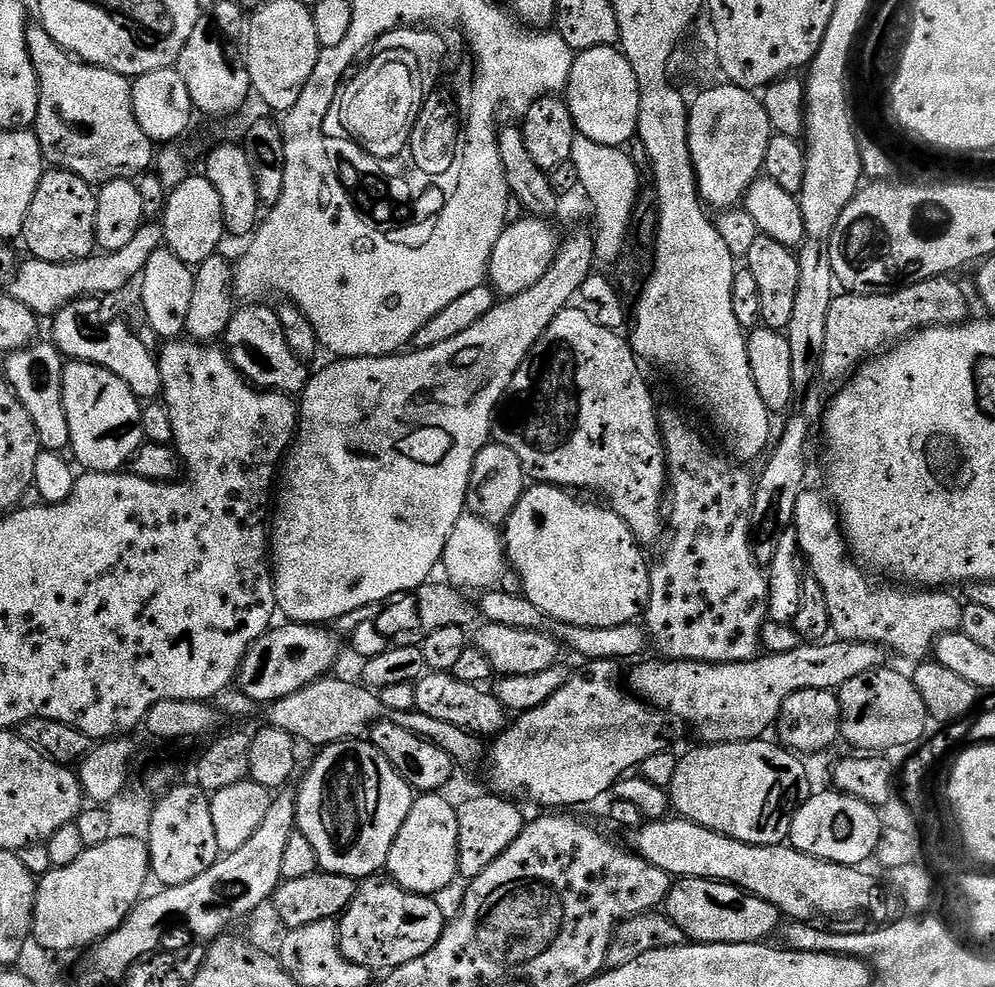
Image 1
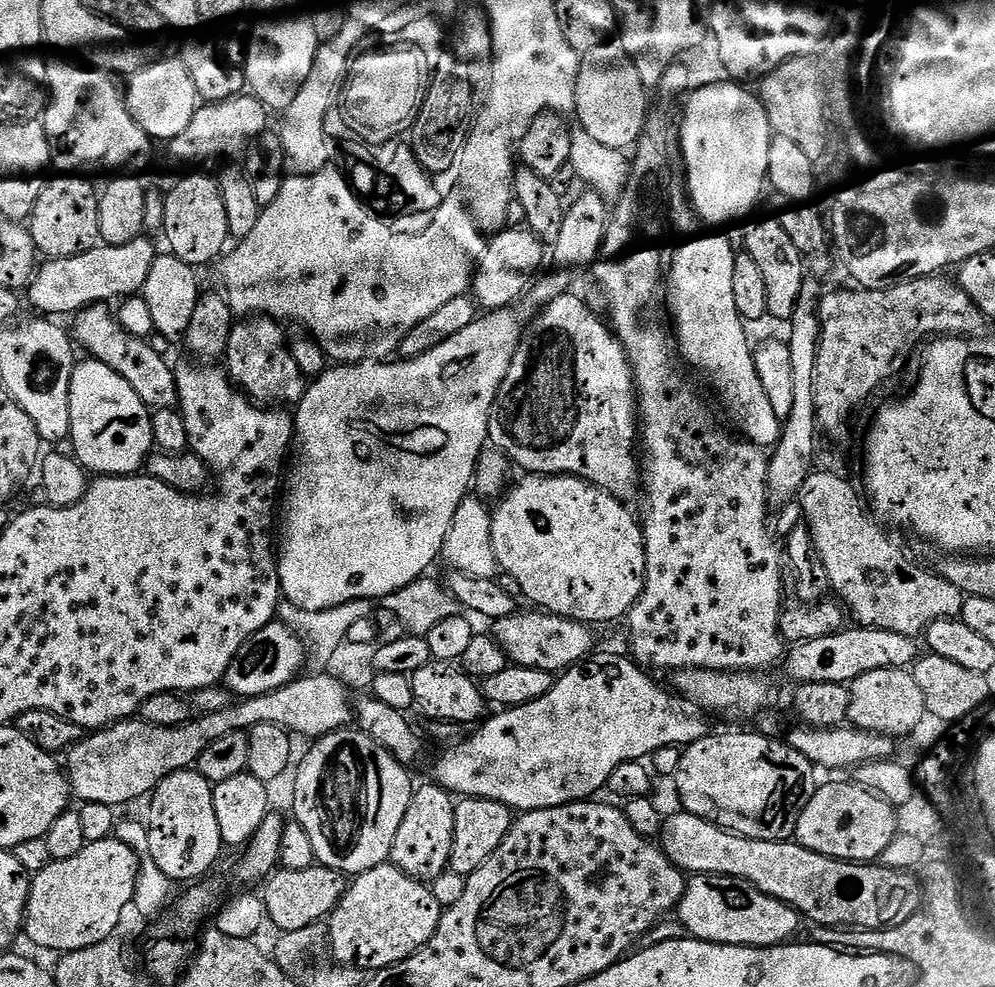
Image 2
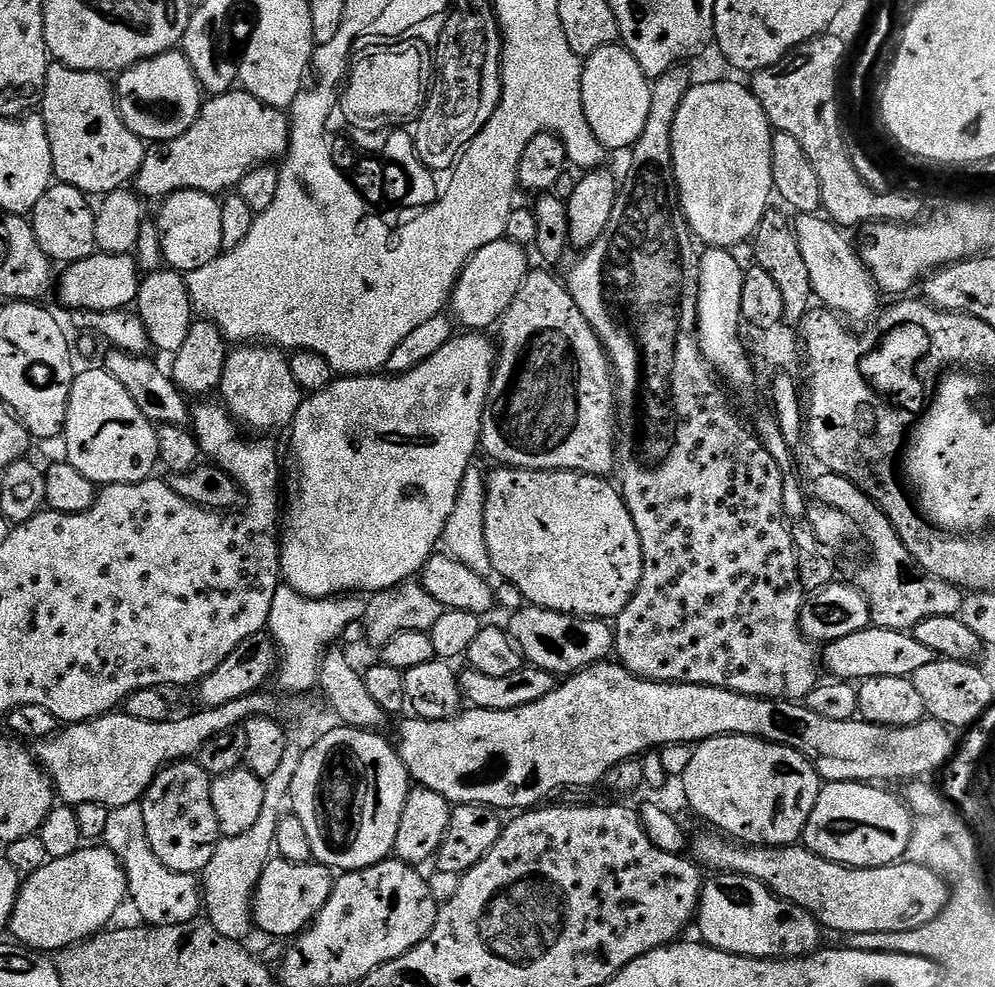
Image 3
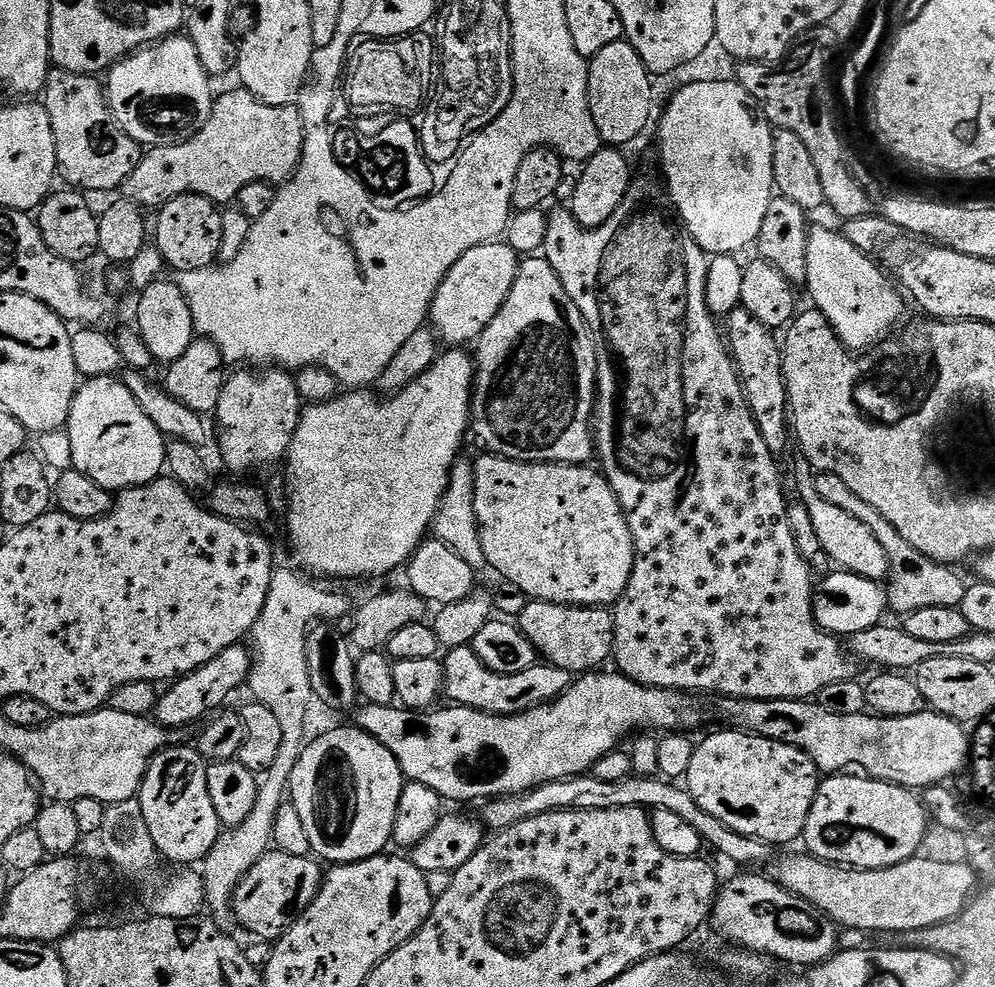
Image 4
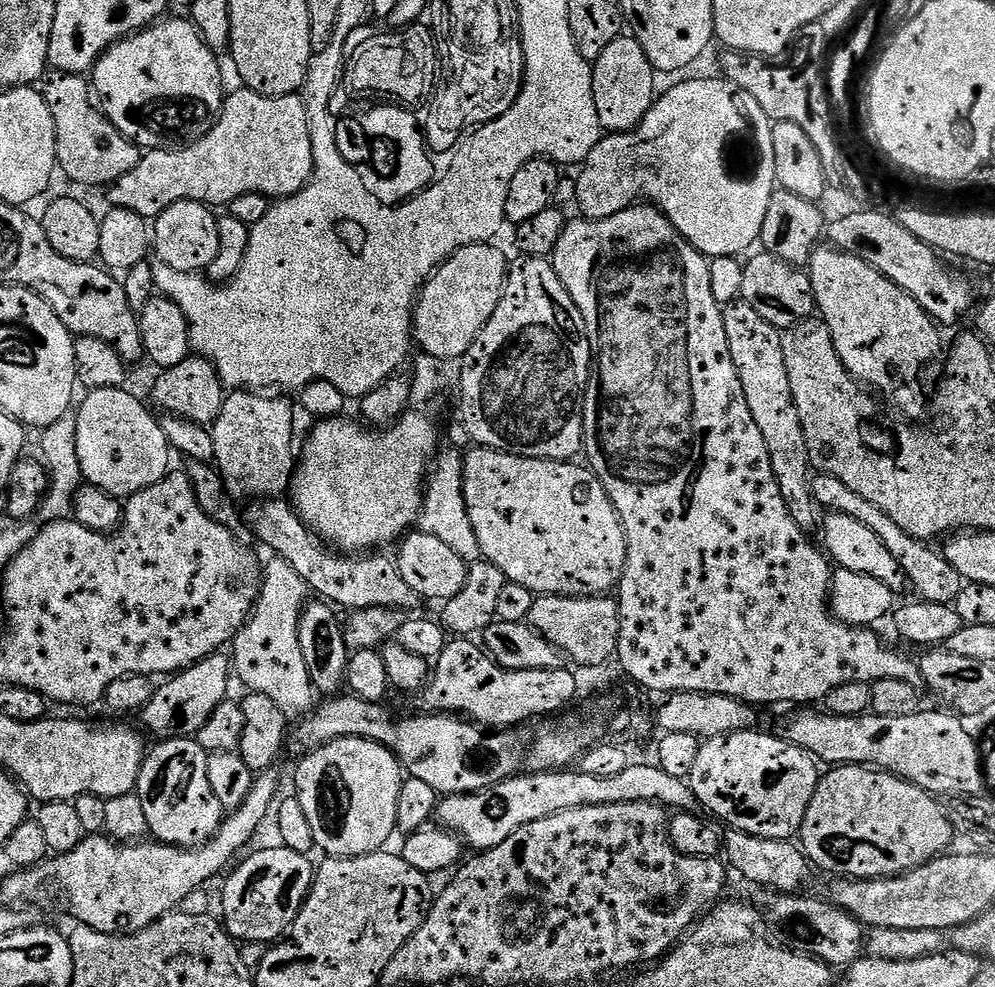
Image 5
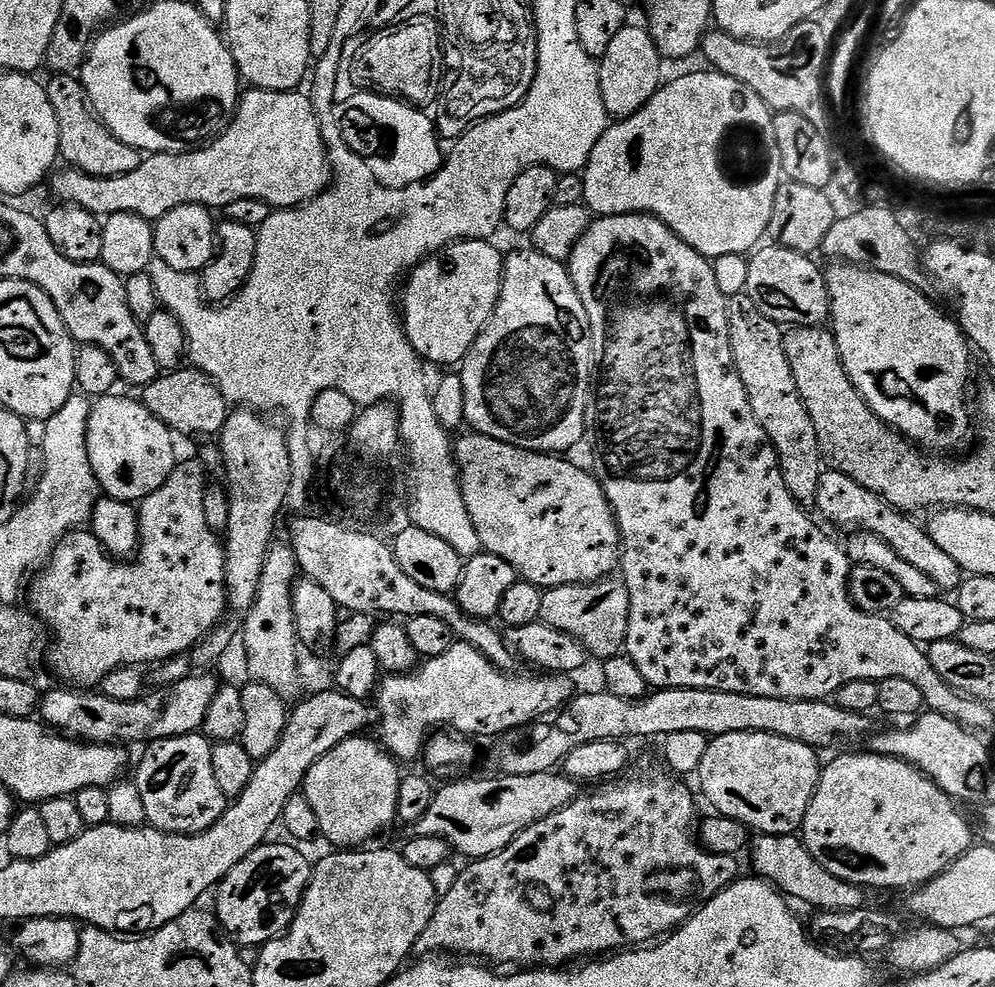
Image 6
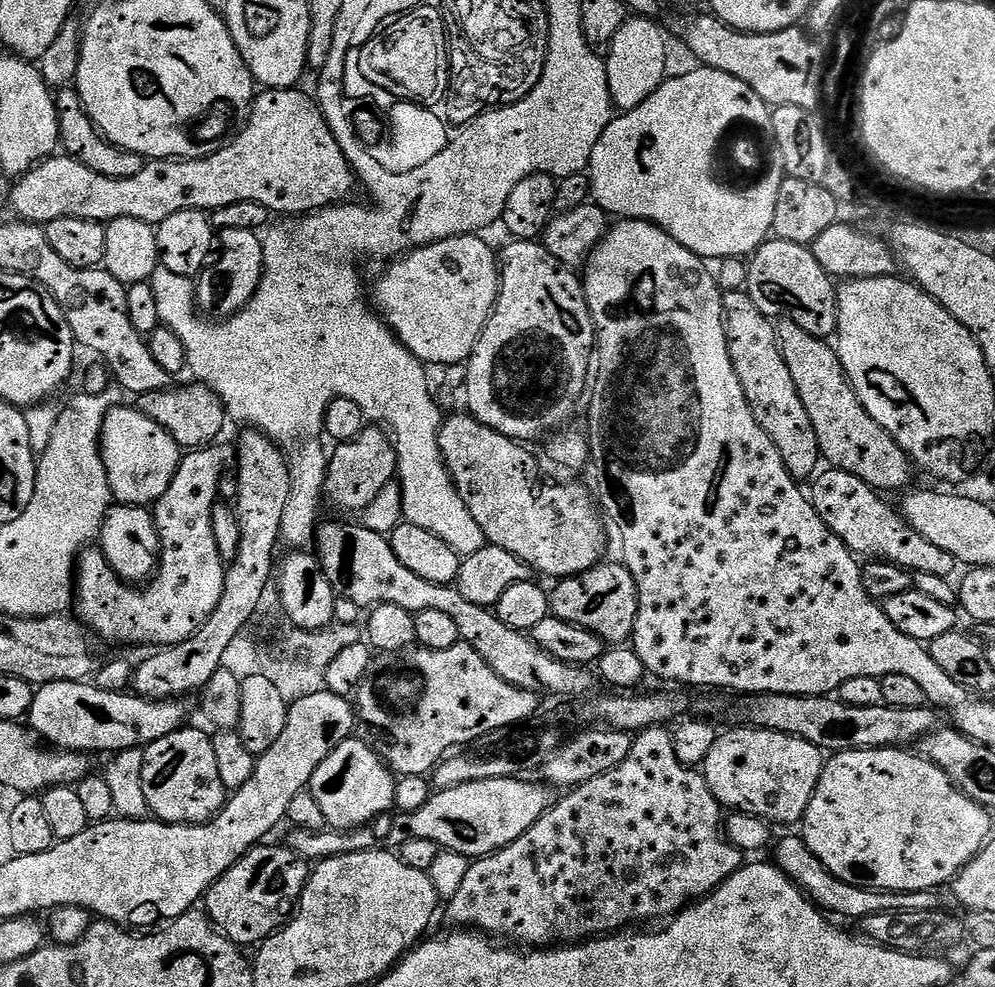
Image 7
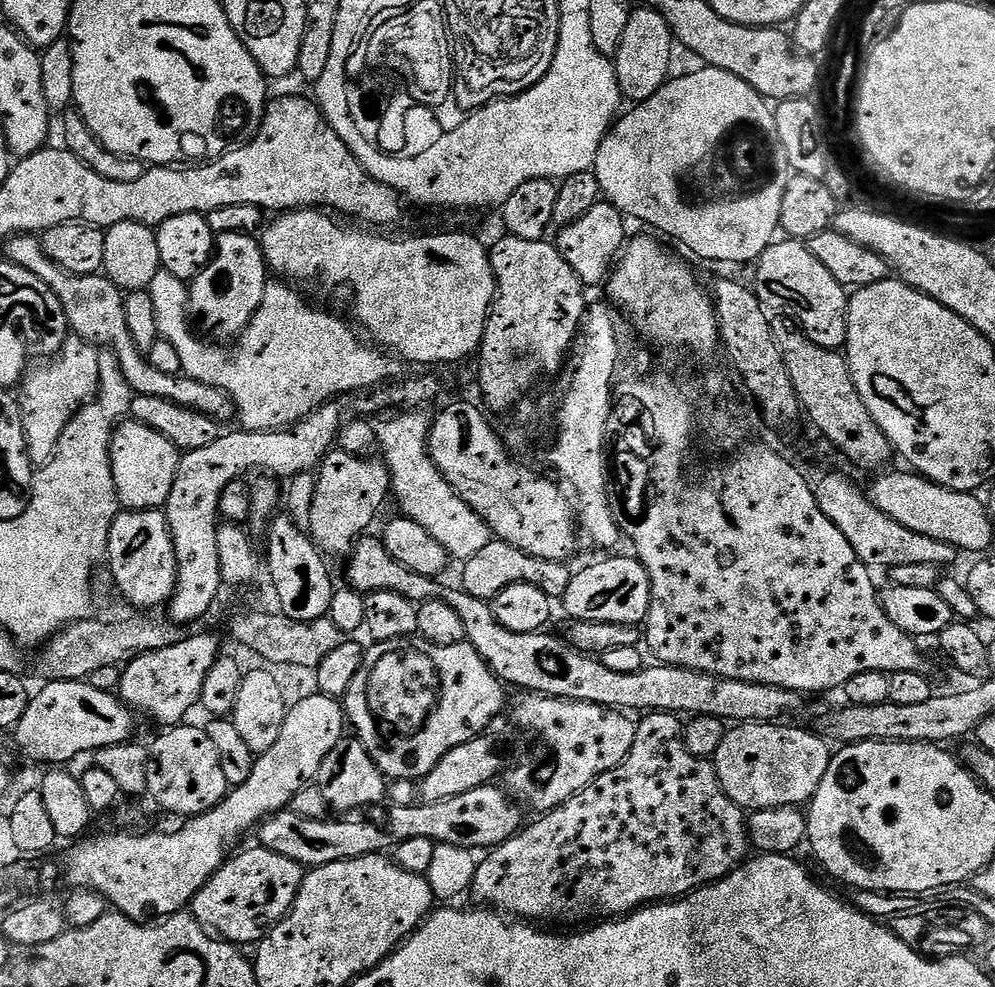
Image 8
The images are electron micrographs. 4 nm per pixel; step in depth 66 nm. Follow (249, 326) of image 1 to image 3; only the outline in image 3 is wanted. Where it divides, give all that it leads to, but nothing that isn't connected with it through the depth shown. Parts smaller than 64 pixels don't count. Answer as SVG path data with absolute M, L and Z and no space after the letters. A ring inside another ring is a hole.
M248 342L229 351L218 396L233 420L241 425L261 428L264 434L268 434L271 428L287 429L294 414L298 414L302 399L298 382L294 382L294 374L290 374L288 356L279 347L265 346L260 342Z

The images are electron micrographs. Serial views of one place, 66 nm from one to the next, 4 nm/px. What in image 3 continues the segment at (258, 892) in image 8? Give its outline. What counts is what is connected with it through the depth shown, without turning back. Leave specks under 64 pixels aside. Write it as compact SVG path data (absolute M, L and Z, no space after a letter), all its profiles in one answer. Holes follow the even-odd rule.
M272 858L262 870L261 878L256 884L256 890L251 901L252 919L257 929L264 931L268 938L295 938L315 920L316 915L326 906L332 893L334 883L333 869L315 862L310 864L295 864L289 860Z

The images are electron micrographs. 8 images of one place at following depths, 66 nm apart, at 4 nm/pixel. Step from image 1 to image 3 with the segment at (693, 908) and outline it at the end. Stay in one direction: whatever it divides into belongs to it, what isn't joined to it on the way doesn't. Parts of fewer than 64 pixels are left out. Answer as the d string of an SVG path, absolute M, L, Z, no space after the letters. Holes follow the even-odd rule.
M720 874L712 879L709 879L707 883L705 883L704 889L702 890L702 894L700 895L700 907L696 910L696 919L694 921L695 927L700 927L699 939L703 941L703 943L709 944L711 948L717 948L718 950L729 952L735 956L749 956L755 960L794 960L797 956L807 956L821 947L820 932L822 933L822 925L820 921L815 920L812 914L807 912L805 908L800 908L796 904L782 899L780 896L775 896L762 882L758 882L749 876Z

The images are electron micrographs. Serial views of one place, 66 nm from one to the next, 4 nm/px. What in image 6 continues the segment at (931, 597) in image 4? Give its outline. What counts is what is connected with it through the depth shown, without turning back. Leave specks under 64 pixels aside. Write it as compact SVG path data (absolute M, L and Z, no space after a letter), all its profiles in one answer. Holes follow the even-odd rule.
M821 471L814 508L826 519L841 524L847 530L878 533L887 544L894 546L894 550L898 550L898 554L902 554L902 558L906 558L906 562L910 562L910 566L922 570L927 577L938 582L940 589L955 590L960 587L962 573L958 562L954 562L954 558L950 558L950 554L946 554L946 550L942 550L942 546L938 546L938 542L934 542L934 538L930 538L930 534L921 525L919 528L912 521L915 519L911 515L899 512L878 494L866 490L866 486L858 486L854 478L841 472Z

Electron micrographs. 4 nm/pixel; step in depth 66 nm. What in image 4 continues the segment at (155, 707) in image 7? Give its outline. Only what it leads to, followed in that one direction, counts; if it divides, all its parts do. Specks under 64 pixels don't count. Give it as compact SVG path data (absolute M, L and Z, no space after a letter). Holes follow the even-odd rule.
M243 643L230 646L218 654L206 666L194 670L189 676L182 676L171 685L168 693L161 695L156 702L154 719L163 728L175 730L192 724L195 720L203 721L209 714L223 709L228 700L228 695L235 688L243 689L252 668L252 653ZM224 704L224 705L223 705ZM216 708L216 709L215 709ZM208 712L208 713L207 713ZM205 715L205 716L204 716ZM204 716L204 717L203 717Z

